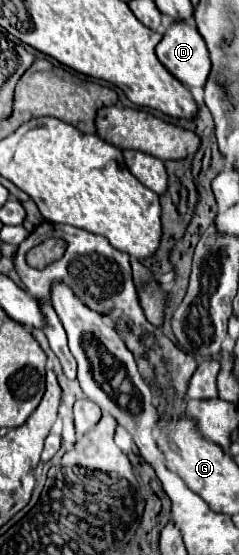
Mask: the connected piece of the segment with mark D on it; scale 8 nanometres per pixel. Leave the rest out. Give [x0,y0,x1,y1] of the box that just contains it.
[156,21,208,89]

